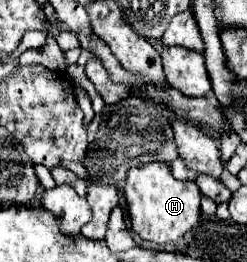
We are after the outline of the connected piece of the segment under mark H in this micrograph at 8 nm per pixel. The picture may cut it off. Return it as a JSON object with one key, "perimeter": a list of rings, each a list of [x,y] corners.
{"perimeter":[[[150,162],[130,168],[126,178],[126,208],[132,230],[142,238],[156,244],[168,244],[182,238],[200,214],[200,190],[196,182],[176,180],[168,162]]]}

